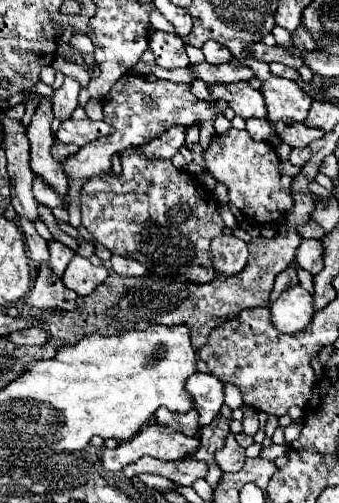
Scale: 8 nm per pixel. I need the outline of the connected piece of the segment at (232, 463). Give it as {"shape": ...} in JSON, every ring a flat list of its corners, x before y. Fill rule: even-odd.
{"shape":[[227,435,225,439,225,445,215,451,215,463,221,471,239,471,243,467,243,461,245,461,245,449,235,441,233,435]]}

